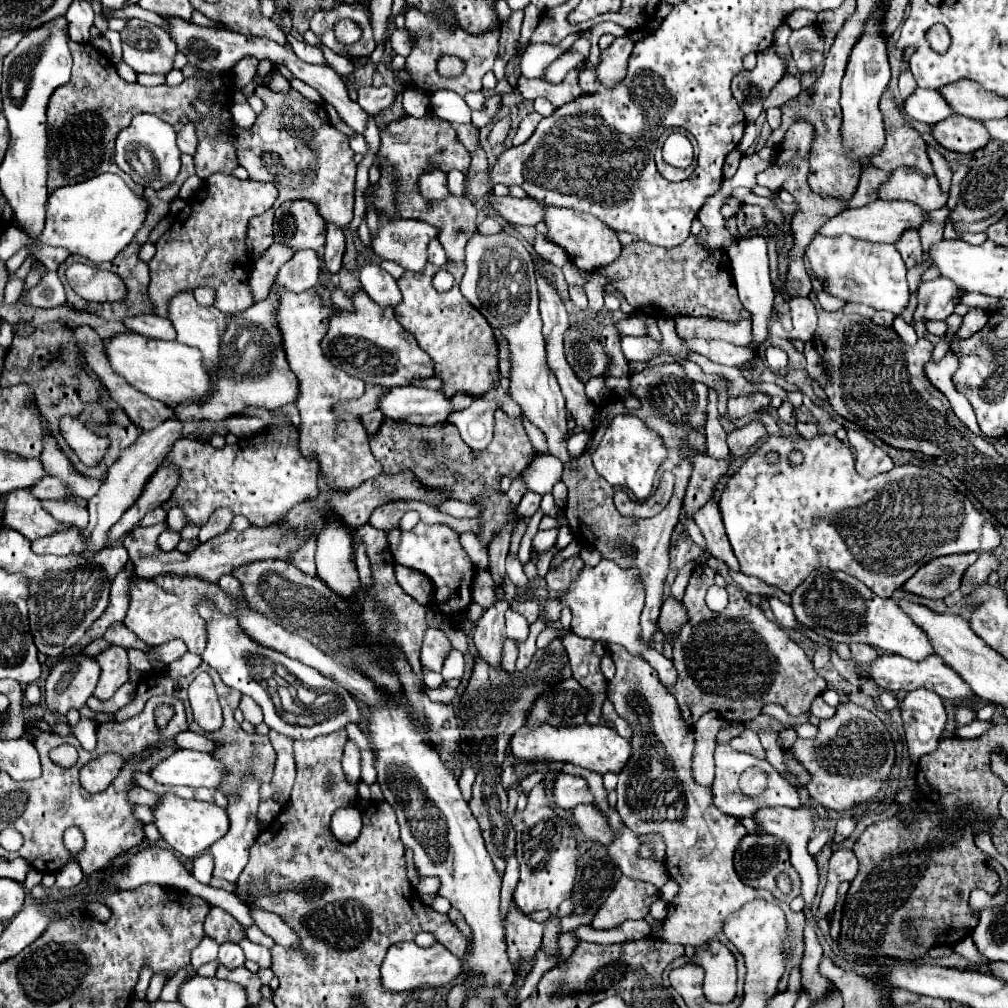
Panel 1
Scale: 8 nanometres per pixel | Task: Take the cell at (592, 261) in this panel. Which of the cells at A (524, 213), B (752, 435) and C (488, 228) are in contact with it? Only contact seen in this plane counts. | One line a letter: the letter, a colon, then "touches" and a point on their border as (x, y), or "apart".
A: touches (544, 214)
B: apart
C: apart

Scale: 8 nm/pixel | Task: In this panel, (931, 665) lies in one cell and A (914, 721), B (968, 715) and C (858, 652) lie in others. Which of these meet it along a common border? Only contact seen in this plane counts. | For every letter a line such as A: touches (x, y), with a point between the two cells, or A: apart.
A: touches (925, 689)
B: touches (966, 703)
C: touches (872, 661)

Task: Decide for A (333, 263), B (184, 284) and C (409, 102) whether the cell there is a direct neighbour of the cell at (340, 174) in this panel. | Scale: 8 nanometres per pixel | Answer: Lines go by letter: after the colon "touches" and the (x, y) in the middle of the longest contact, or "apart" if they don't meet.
A: touches (335, 224)
B: touches (267, 182)
C: apart

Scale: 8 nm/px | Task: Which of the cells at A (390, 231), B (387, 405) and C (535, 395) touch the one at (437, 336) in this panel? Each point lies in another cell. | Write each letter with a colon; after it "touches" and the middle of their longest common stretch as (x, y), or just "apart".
A: touches (417, 272)
B: touches (446, 393)
C: touches (469, 302)

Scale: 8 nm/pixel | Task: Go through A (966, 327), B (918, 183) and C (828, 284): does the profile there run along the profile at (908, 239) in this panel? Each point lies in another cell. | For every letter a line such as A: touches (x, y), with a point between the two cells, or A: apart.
A: apart
B: apart
C: touches (901, 256)

